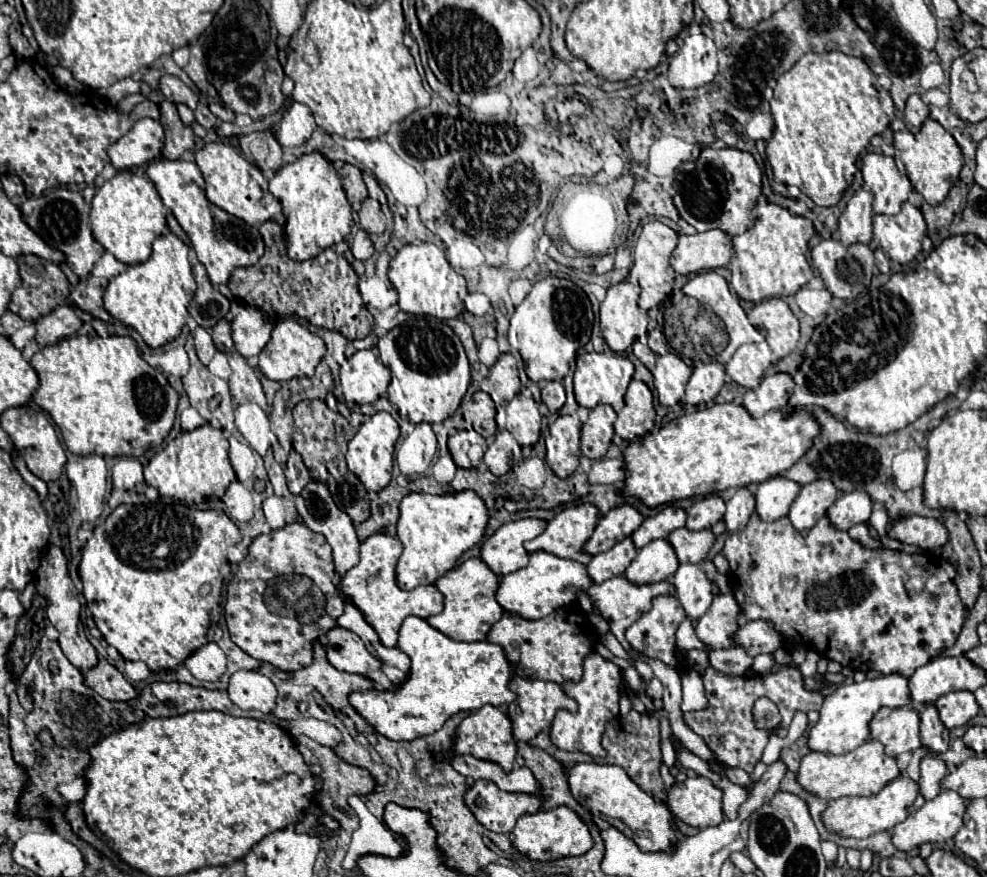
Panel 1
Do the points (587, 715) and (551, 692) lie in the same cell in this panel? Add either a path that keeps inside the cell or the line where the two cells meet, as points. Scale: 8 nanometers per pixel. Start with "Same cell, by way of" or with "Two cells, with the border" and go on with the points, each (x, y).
Two cells, with the border (549, 732), (557, 711), (567, 710), (569, 713), (574, 714), (578, 711), (578, 704), (576, 704), (575, 699), (564, 692), (561, 684)

